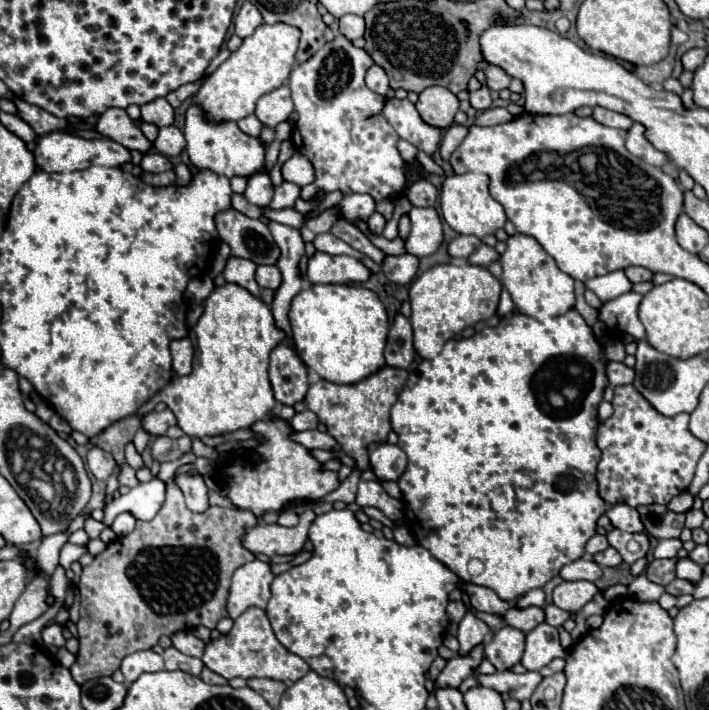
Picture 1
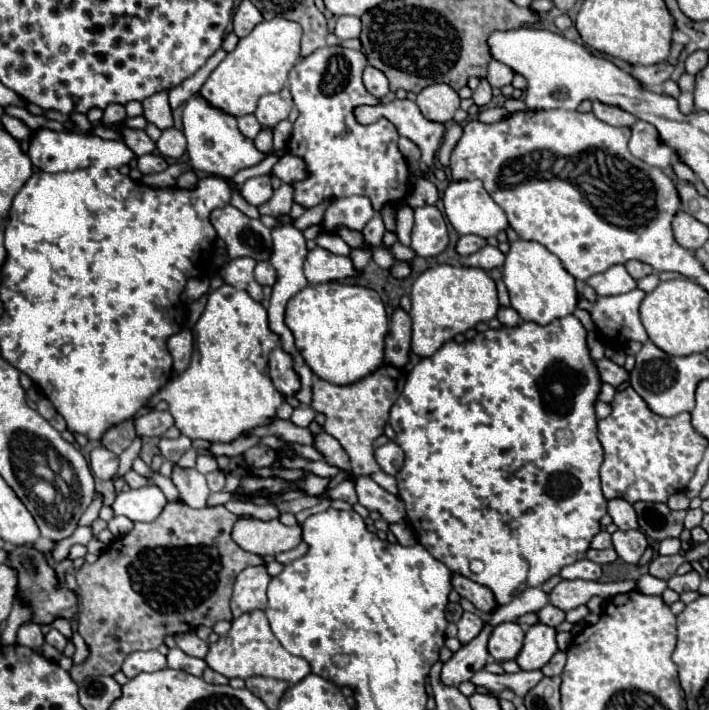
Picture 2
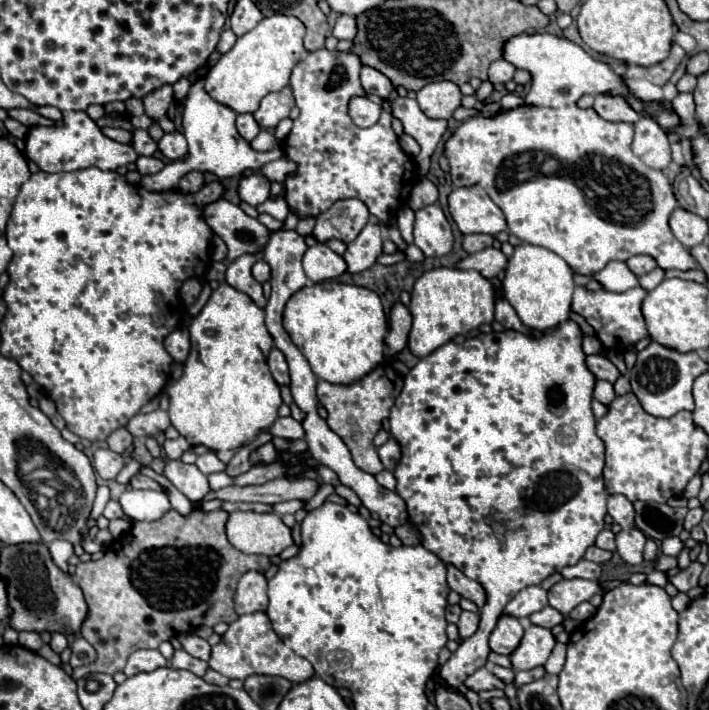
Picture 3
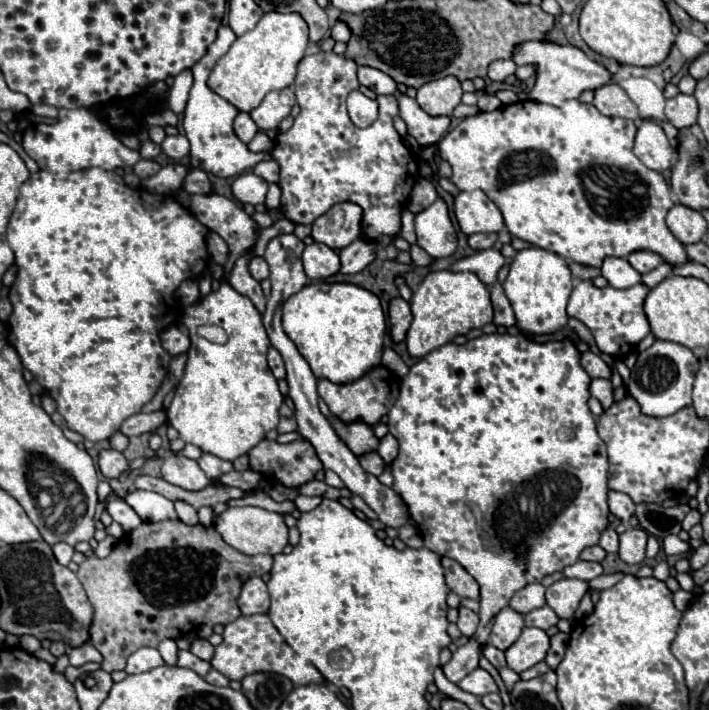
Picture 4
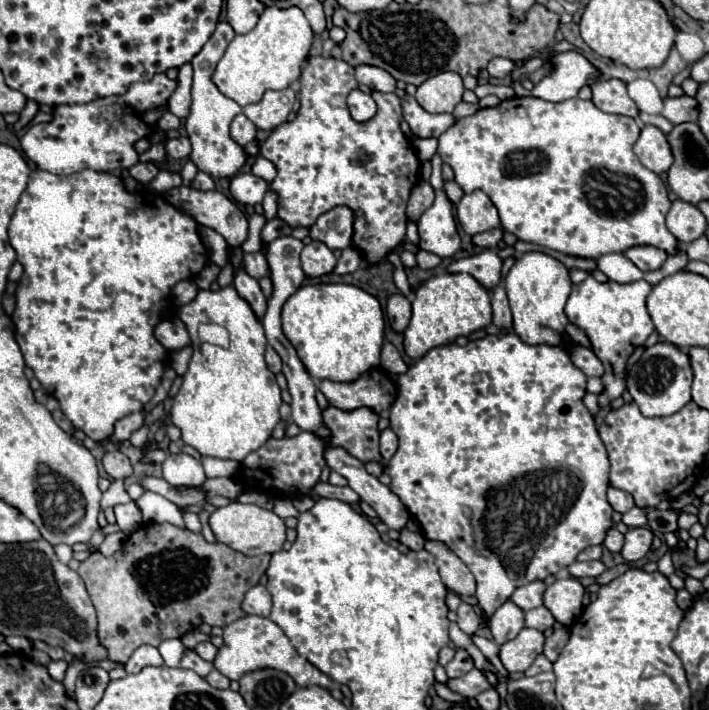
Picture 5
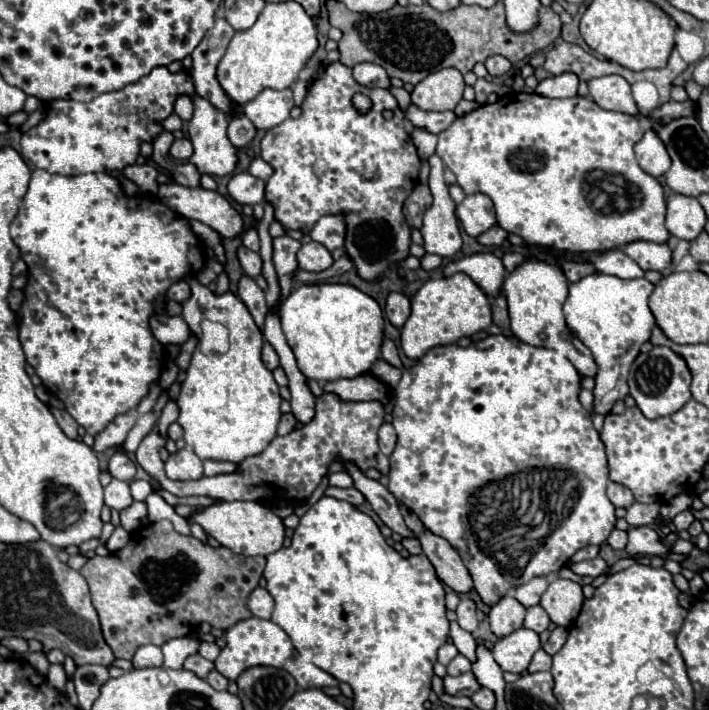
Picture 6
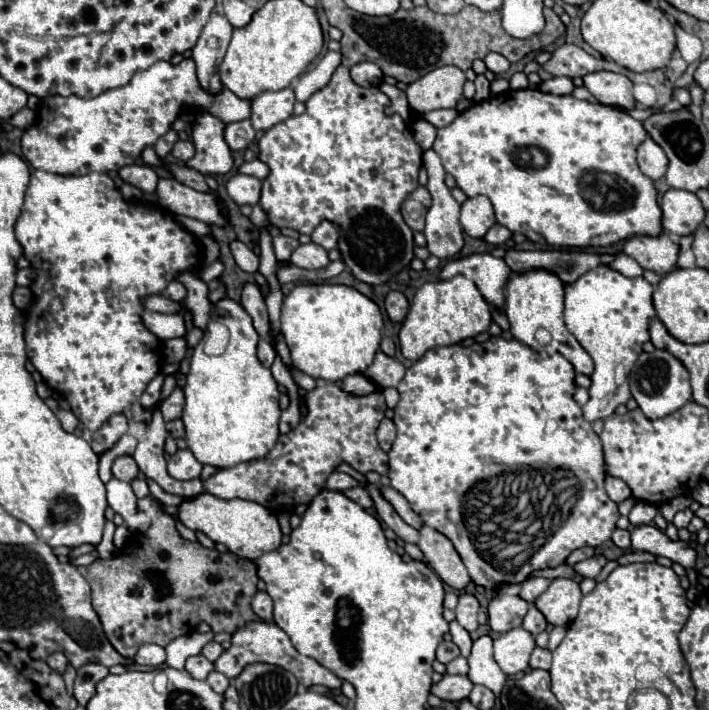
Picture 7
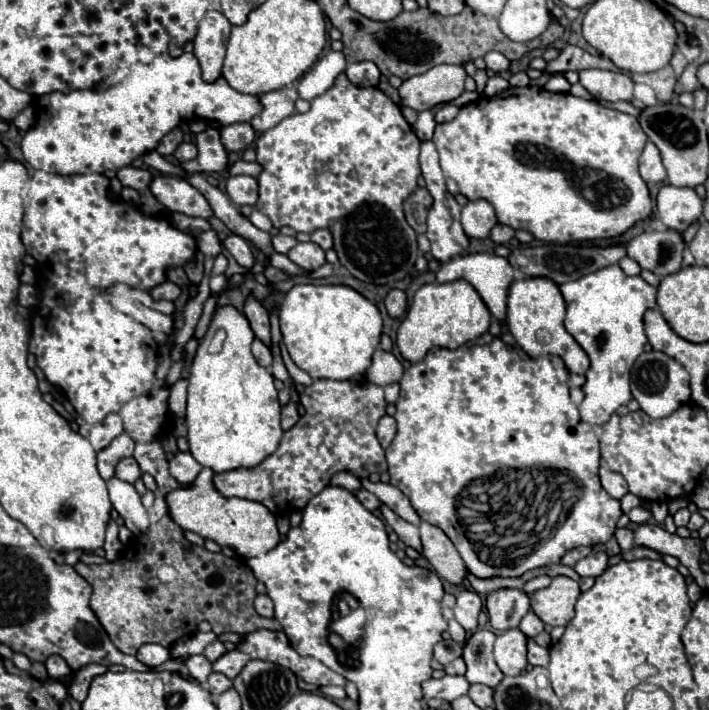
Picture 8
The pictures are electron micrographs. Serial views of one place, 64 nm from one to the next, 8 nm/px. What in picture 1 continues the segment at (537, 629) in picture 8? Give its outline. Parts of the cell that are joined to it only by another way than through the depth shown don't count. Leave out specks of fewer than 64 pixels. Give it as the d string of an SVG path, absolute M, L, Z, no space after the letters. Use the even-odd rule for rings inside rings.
M554 604L546 606L544 612L546 612L546 622L548 622L550 626L556 626L556 628L560 628L560 626L570 618L570 612L566 612L566 610L562 610L562 608L554 606Z

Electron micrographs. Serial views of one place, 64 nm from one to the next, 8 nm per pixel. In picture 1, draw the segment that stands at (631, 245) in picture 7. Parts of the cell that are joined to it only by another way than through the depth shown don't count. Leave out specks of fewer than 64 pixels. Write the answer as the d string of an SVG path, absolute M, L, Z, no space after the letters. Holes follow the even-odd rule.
M632 266L632 268L626 270L626 278L628 278L632 284L638 284L638 282L650 282L652 276L654 276L654 274L652 274L650 270L646 270L646 268L636 268L636 266Z

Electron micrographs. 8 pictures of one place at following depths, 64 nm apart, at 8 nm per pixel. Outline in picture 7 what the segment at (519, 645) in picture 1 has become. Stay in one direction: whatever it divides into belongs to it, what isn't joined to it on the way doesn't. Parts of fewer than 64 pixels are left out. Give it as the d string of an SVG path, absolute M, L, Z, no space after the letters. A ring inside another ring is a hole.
M498 594L490 600L488 606L488 624L494 632L504 634L512 628L522 626L522 618L526 616L530 604L524 602L520 596L510 594Z

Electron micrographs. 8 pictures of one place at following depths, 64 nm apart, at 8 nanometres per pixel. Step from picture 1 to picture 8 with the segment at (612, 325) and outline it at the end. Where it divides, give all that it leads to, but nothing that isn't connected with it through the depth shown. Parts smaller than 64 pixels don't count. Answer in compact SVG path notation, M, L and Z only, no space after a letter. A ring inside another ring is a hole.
M614 264L582 276L580 280L560 284L560 292L566 302L564 326L592 362L586 372L586 384L582 386L586 398L578 410L586 424L604 424L620 406L632 400L628 386L630 368L648 342L644 312L656 306L656 288L642 276L626 276L622 268Z

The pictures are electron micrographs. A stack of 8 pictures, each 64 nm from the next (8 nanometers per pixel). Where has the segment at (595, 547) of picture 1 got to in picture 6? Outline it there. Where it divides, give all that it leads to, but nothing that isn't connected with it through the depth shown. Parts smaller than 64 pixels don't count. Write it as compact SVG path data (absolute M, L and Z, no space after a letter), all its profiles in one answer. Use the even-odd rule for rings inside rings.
M616 528L610 532L610 536L608 536L608 540L606 540L606 544L610 544L614 550L624 550L624 548L626 548L626 542L628 542L626 532L616 530Z

